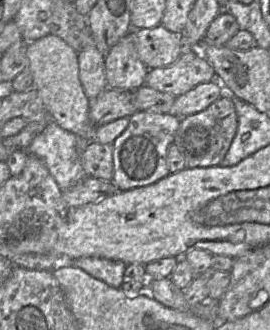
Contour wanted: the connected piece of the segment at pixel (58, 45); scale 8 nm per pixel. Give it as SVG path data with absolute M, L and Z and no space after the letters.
M51 34L27 43L27 68L33 77L33 88L38 92L50 121L55 121L61 128L76 134L80 139L113 144L127 128L129 118L122 117L97 128L92 126L89 119L90 99L85 95L79 79L77 53L60 37Z

